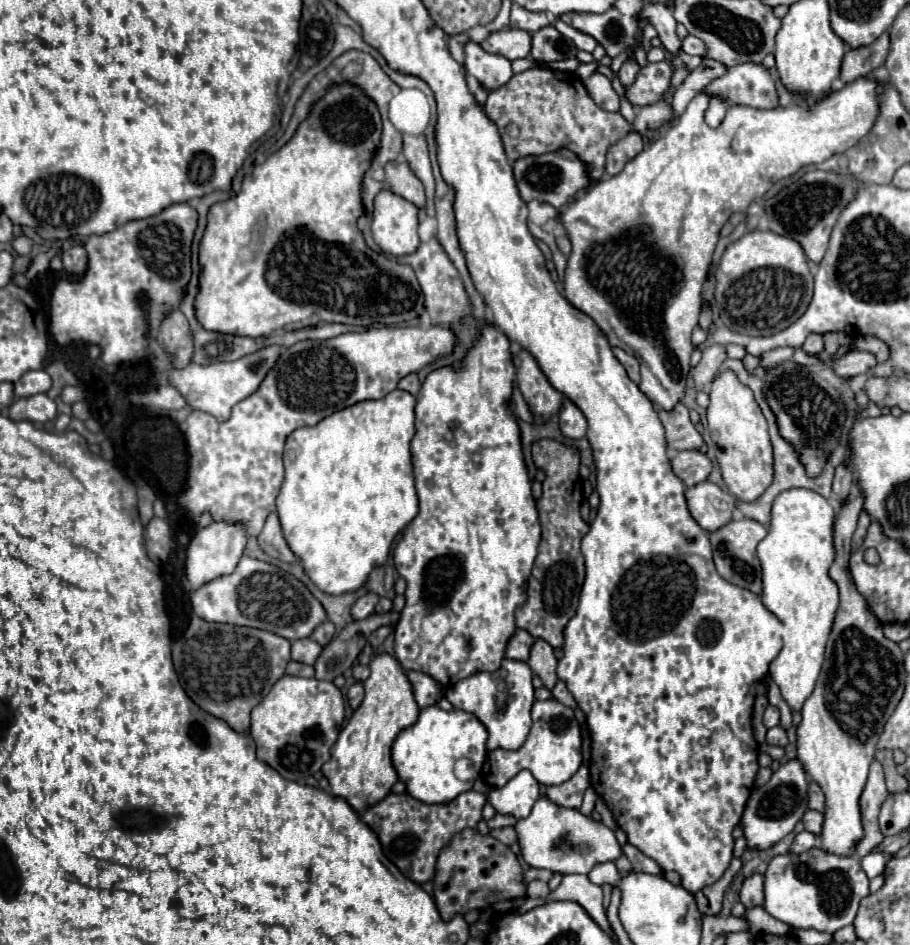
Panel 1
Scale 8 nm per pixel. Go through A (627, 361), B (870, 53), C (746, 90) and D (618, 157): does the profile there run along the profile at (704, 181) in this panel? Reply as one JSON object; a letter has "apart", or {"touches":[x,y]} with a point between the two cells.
{"A":{"touches":[635,357]},"B":{"touches":[855,79]},"C":{"touches":[728,109]},"D":{"touches":[627,162]}}

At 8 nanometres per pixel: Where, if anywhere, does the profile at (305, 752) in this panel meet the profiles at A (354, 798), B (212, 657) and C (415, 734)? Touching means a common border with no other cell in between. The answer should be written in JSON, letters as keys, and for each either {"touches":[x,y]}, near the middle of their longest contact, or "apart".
{"A":{"touches":[331,747]},"B":{"touches":[261,700]},"C":"apart"}

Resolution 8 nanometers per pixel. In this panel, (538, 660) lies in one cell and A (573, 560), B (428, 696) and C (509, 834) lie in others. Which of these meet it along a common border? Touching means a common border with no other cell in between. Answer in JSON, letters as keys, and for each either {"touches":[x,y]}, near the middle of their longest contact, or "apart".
{"A":{"touches":[545,641]},"B":"apart","C":"apart"}

